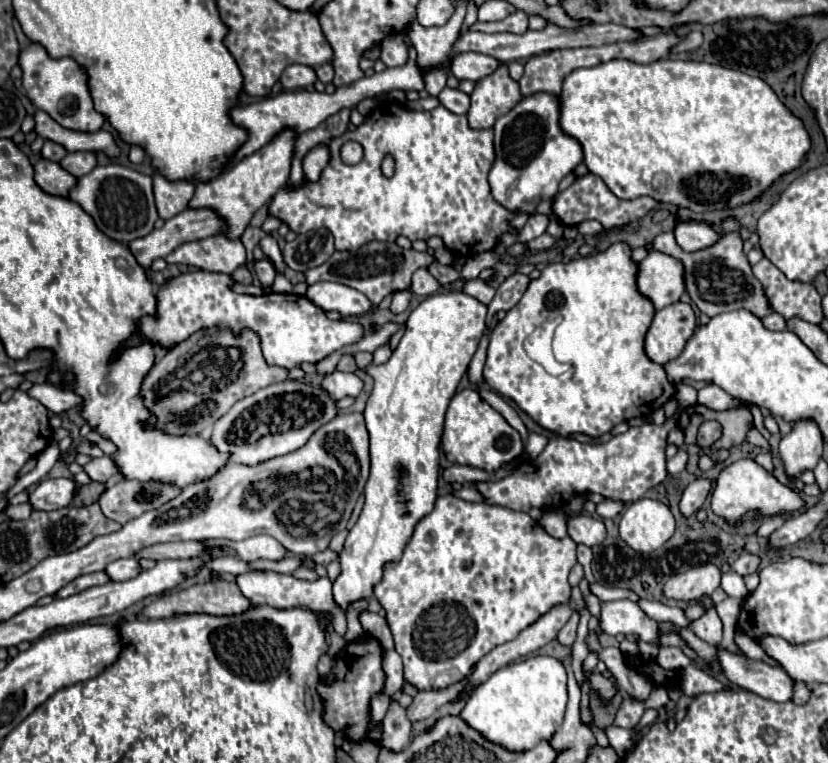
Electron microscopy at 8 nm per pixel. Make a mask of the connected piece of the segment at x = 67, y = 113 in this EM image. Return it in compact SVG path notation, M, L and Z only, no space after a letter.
M29 45L19 53L19 65L23 67L23 87L29 99L45 113L49 113L61 127L81 133L101 131L105 119L93 109L93 101L87 89L87 77L79 71L79 65L69 59L51 59L41 45Z

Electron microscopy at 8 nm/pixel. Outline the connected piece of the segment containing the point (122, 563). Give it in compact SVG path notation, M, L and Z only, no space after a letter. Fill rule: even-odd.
M117 559L107 565L105 573L109 575L111 581L129 581L141 573L141 567L137 559Z

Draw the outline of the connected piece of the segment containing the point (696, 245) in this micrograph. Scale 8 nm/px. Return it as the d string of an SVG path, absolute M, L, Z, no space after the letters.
M679 223L675 227L675 239L677 245L683 251L699 251L703 247L709 247L711 243L715 243L715 239L719 239L719 233L715 229L711 229L705 223Z

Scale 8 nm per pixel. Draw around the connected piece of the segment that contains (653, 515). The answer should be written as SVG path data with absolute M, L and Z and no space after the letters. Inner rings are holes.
M653 499L629 503L619 523L619 537L639 553L651 553L671 539L675 519L667 505Z

